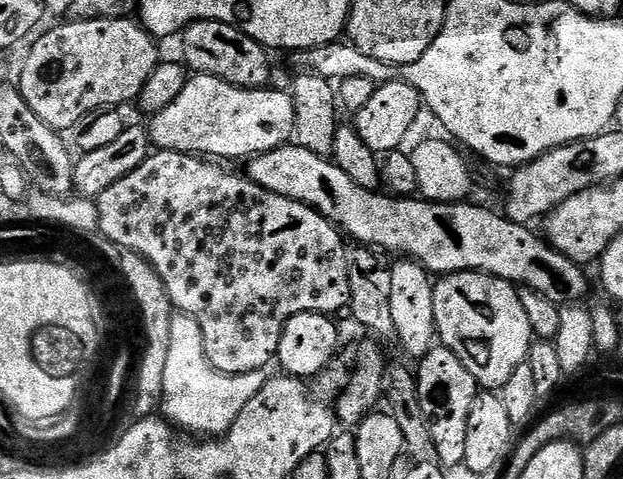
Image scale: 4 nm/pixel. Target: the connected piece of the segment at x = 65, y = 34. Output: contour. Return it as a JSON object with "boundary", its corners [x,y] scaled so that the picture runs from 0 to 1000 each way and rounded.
{"boundary":[[[112,38],[98,46],[58,90],[39,132],[32,167],[35,175],[42,173],[39,198],[45,221],[51,221],[51,238],[58,238],[58,246],[64,246],[88,276],[100,280],[122,263],[122,255],[128,255],[135,238],[152,234],[157,225],[196,221],[189,217],[199,215],[201,209],[220,211],[231,171],[238,171],[244,146],[257,132],[254,92],[255,86],[215,38]]]}

